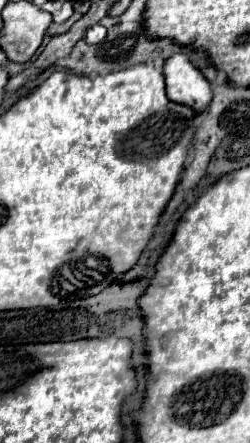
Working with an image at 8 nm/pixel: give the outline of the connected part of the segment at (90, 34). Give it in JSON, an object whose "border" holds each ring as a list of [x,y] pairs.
{"border":[[[95,24],[95,26],[91,26],[91,28],[87,30],[85,42],[87,42],[87,44],[99,44],[99,42],[105,38],[105,34],[107,34],[107,30],[105,30],[101,24]]]}

